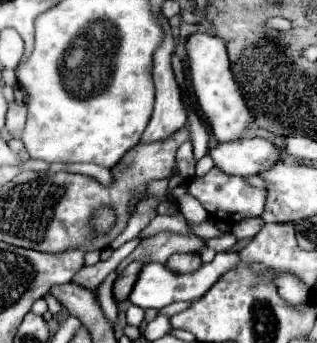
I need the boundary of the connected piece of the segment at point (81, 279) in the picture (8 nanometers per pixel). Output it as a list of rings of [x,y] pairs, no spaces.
[[[134,238],[130,242],[126,242],[124,246],[120,246],[118,250],[112,252],[112,256],[106,260],[106,262],[98,262],[94,266],[84,266],[80,272],[76,272],[76,276],[72,278],[74,284],[82,286],[82,288],[88,288],[88,290],[96,290],[100,286],[100,282],[112,272],[116,270],[116,266],[134,250],[134,246],[138,244],[140,240]]]

